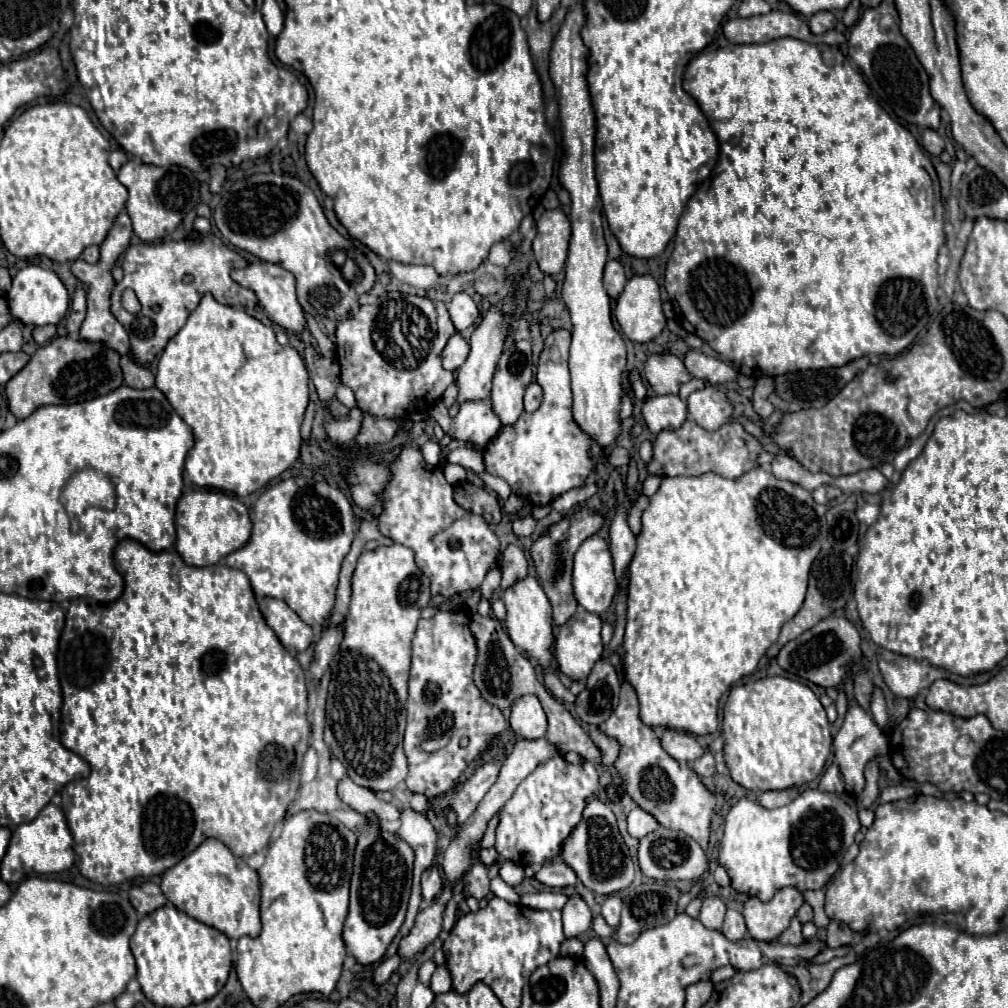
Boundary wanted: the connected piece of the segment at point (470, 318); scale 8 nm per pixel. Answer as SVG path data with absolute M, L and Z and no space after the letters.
M458 293L454 295L450 307L450 317L452 317L452 323L458 331L462 329L468 329L470 325L473 325L480 317L480 311L477 304L474 302L471 296L466 293Z

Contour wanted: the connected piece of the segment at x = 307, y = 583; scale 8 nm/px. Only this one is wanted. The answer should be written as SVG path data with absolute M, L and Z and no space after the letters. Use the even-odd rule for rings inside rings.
M296 475L266 489L251 509L250 518L253 528L246 547L228 555L226 563L248 575L252 591L258 599L262 597L282 599L310 627L322 625L332 611L340 565L344 555L350 551L350 543L354 539L354 513L346 495L338 487L332 487L324 481L314 481L312 477Z

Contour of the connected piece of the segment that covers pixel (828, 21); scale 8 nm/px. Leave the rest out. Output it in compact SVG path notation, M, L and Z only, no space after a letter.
M830 11L814 13L814 15L810 17L808 25L810 25L810 31L812 31L814 35L822 35L822 33L834 29L834 25L836 25L836 15L830 13Z

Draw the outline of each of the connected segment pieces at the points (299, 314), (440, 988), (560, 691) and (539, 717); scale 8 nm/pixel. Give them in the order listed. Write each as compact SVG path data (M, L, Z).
M262 261L262 263L248 265L248 269L232 271L232 279L238 281L240 285L252 289L258 295L262 307L266 309L266 313L270 315L270 319L276 325L284 327L286 331L290 331L294 335L300 335L306 329L306 315L304 315L304 309L298 303L298 297L296 297L296 279L294 279L292 273L288 273L280 265L272 265L272 263Z
M438 967L432 975L432 981L430 981L430 989L432 993L448 993L452 989L452 981L450 981L450 973L446 967Z
M546 673L544 675L544 685L546 685L546 689L556 697L556 699L560 699L560 701L568 701L568 703L574 703L574 695L560 683L560 679L554 675L554 673Z
M522 695L512 705L510 727L524 739L538 739L546 735L546 715L536 695Z

